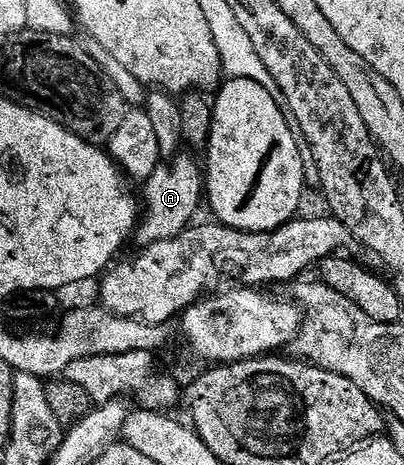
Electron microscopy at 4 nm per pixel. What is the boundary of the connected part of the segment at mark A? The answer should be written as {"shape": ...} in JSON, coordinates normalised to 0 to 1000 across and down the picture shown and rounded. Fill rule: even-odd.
{"shape":[[[453,327],[441,333],[421,353],[394,351],[391,359],[366,389],[354,394],[351,409],[351,454],[342,484],[327,505],[339,531],[374,529],[396,523],[399,516],[421,516],[441,508],[478,480],[475,471],[488,452],[490,439],[505,426],[505,378],[498,359],[490,357],[478,333]]]}

